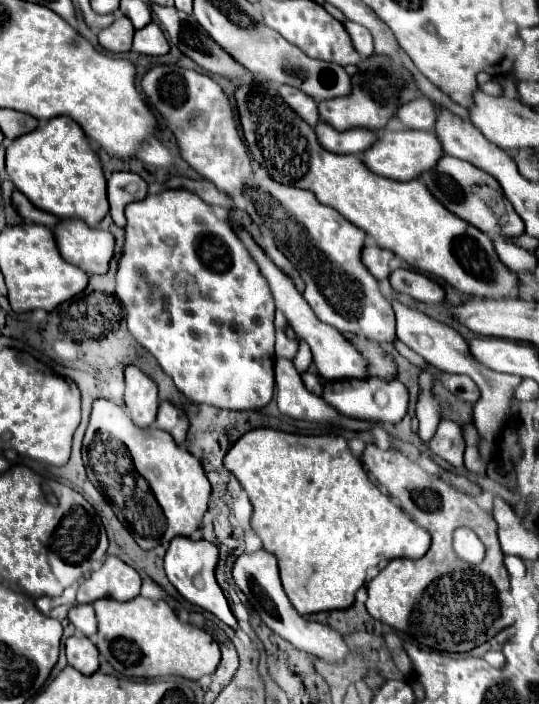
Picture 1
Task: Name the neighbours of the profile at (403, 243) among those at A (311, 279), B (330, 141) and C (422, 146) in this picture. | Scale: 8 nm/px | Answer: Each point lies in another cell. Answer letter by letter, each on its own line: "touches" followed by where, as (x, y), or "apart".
A: touches (325, 204)
B: touches (330, 150)
C: touches (384, 176)

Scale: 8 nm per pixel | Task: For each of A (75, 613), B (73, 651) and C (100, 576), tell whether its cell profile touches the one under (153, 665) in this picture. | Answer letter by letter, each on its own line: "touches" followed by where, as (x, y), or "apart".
A: touches (97, 623)
B: touches (98, 651)
C: touches (114, 599)

